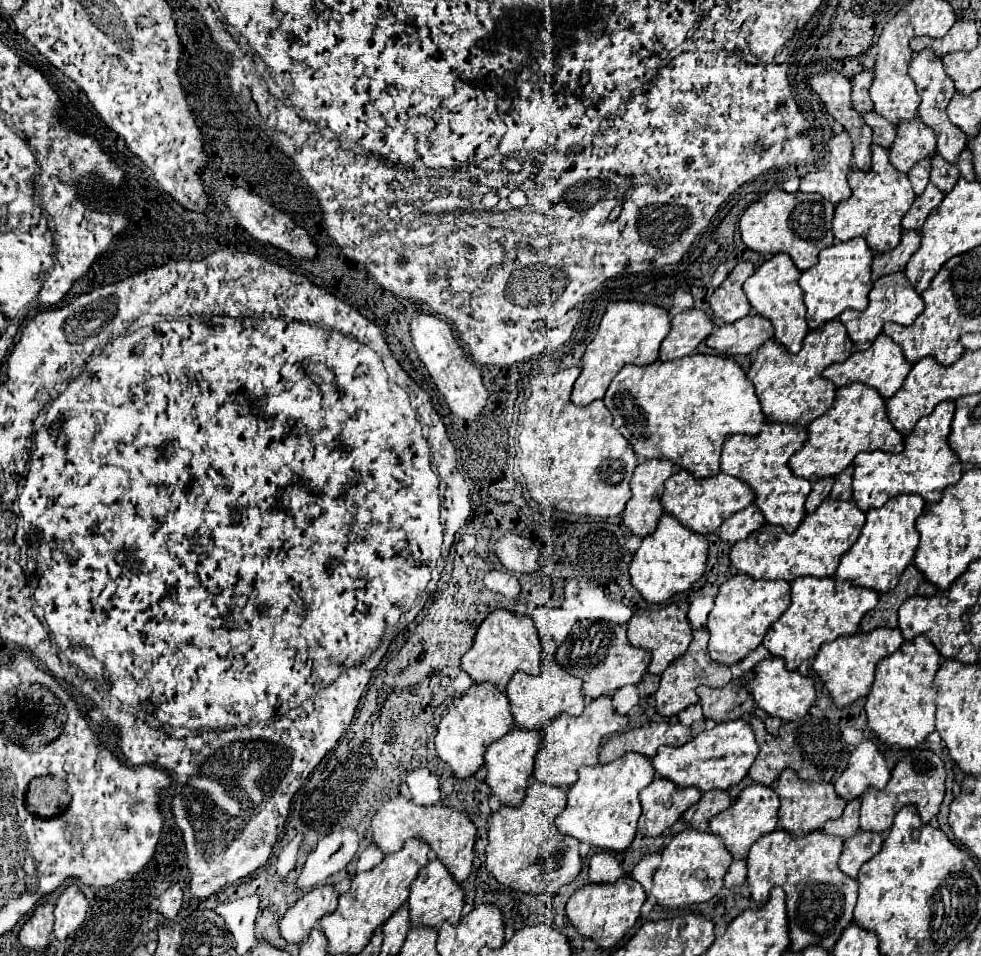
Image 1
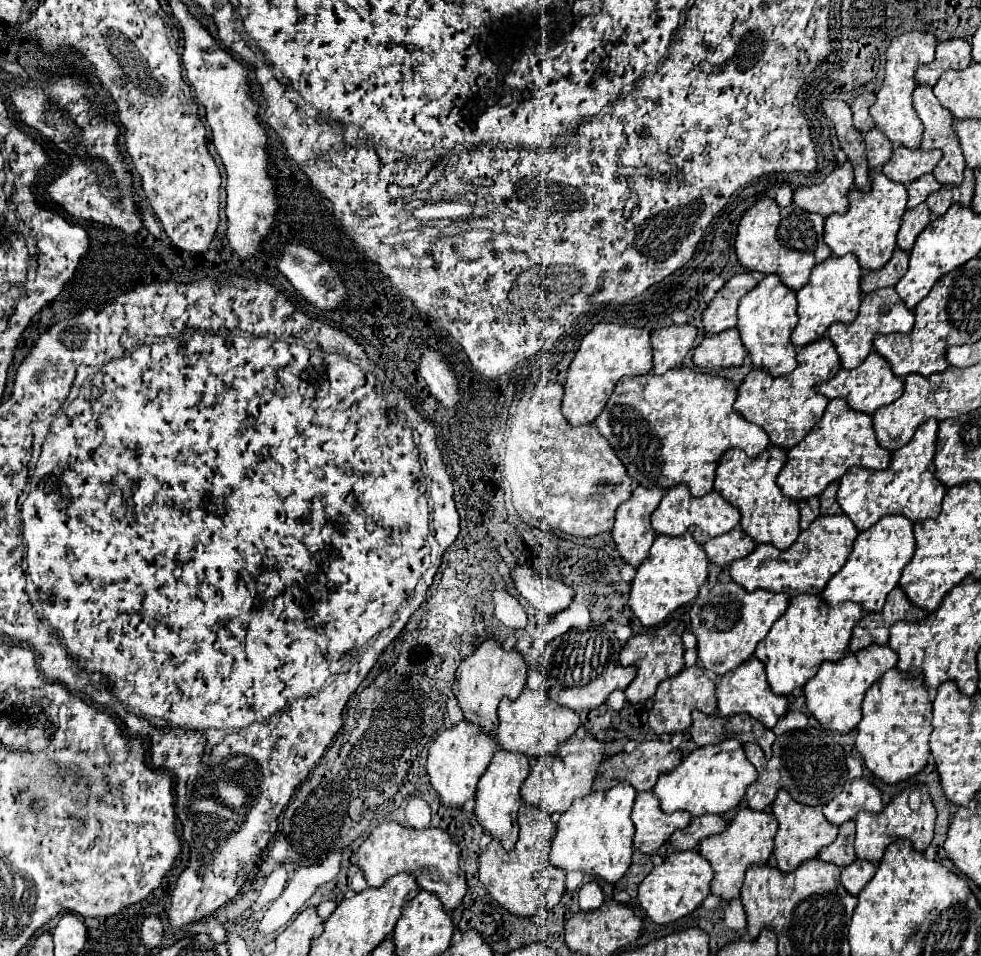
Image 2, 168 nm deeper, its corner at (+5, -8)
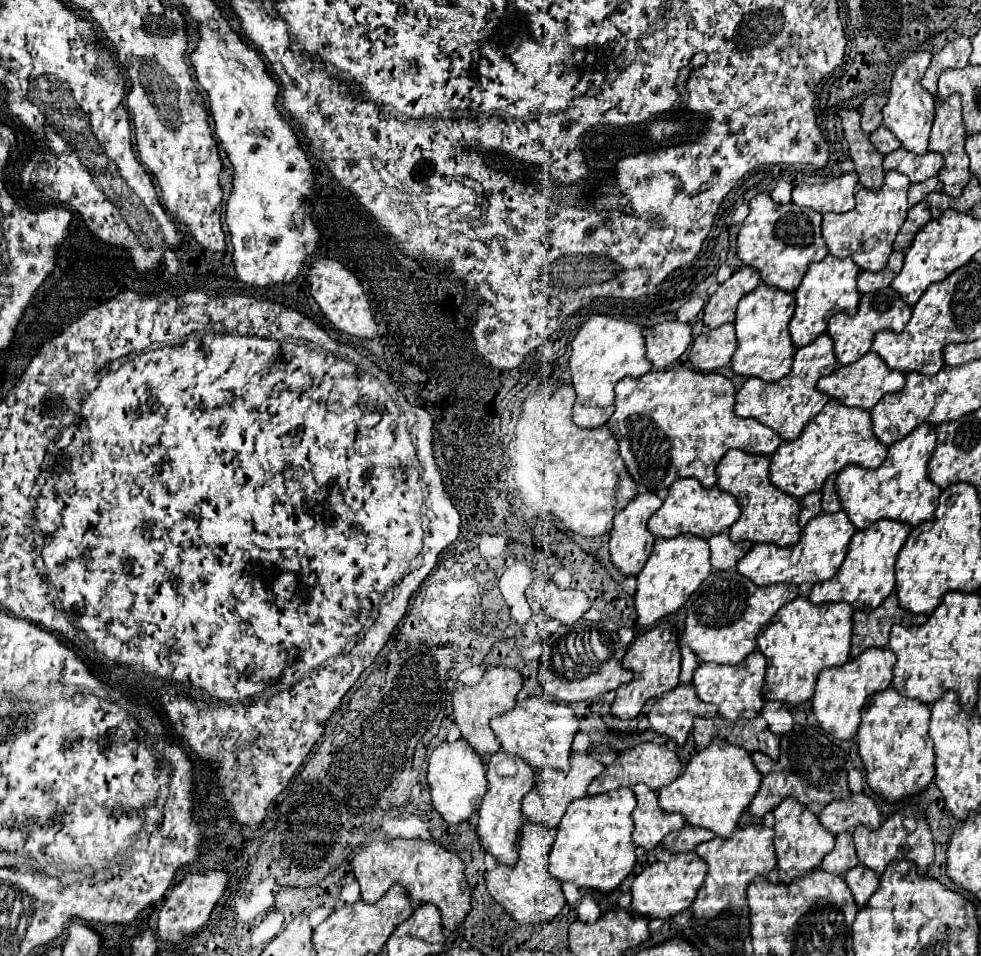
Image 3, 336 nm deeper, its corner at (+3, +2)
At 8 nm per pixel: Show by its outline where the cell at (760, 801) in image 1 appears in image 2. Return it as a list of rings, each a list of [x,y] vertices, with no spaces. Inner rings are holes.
[[[745,807],[735,813],[729,827],[721,835],[709,835],[709,839],[703,839],[699,843],[701,845],[699,853],[705,855],[705,859],[711,863],[715,871],[715,877],[711,881],[711,893],[723,897],[725,901],[739,897],[739,889],[743,885],[747,865],[767,863],[767,859],[771,857],[775,831],[777,831],[777,819],[771,813],[753,811],[751,807]]]

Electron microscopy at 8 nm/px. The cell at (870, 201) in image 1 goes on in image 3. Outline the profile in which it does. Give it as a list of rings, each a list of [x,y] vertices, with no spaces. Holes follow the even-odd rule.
[[[885,173],[885,185],[879,191],[861,189],[855,193],[855,209],[847,213],[827,213],[823,215],[823,239],[827,249],[835,257],[851,257],[861,271],[881,271],[887,265],[887,259],[893,251],[893,241],[901,225],[905,223],[909,205],[907,189],[911,181],[897,173]]]

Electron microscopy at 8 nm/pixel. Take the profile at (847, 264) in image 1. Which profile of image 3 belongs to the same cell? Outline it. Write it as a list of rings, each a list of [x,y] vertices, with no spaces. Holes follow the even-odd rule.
[[[827,255],[825,259],[809,265],[799,289],[795,291],[797,307],[795,307],[795,315],[789,323],[789,335],[797,349],[809,345],[821,333],[825,333],[827,321],[835,313],[847,313],[847,315],[857,313],[857,305],[859,305],[859,291],[855,285],[857,273],[859,273],[859,267],[855,265],[855,261],[851,261],[851,257],[839,259],[835,255]]]

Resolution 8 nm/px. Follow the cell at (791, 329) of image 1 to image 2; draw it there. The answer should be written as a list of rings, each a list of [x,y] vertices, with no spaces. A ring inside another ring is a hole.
[[[765,275],[749,293],[741,297],[739,303],[739,331],[741,341],[751,353],[755,367],[767,369],[771,375],[787,375],[797,367],[797,349],[791,343],[791,333],[797,327],[797,301],[795,291],[785,287],[777,275]]]

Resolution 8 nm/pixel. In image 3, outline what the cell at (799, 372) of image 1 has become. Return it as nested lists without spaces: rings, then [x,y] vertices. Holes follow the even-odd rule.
[[[823,333],[807,347],[797,349],[795,357],[793,357],[791,373],[785,375],[781,381],[765,383],[765,381],[759,381],[757,377],[747,379],[743,389],[735,397],[737,399],[735,415],[745,417],[745,419],[755,419],[755,421],[771,427],[785,441],[791,441],[791,439],[799,437],[799,433],[803,431],[807,421],[811,421],[829,401],[829,397],[825,393],[819,393],[815,385],[817,385],[819,377],[833,373],[837,367],[839,365],[837,365],[835,353],[833,353],[833,339],[827,333]]]

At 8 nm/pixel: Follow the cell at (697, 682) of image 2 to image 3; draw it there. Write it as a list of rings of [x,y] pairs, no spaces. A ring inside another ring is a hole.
[[[679,685],[667,691],[649,711],[649,721],[655,733],[667,735],[679,747],[687,743],[693,729],[695,717],[717,717],[715,705],[705,705],[697,695],[693,685]]]

